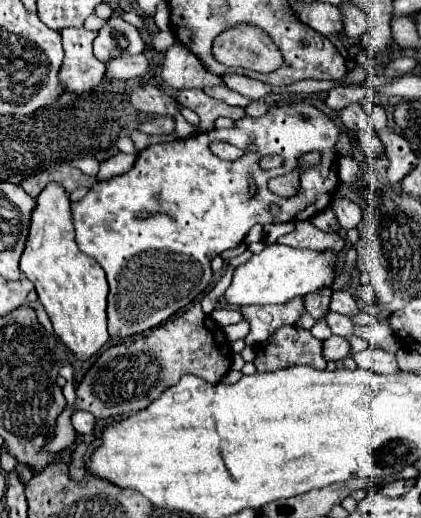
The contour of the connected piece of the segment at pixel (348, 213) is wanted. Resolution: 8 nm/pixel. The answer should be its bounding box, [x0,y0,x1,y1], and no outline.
[329,198,363,230]

